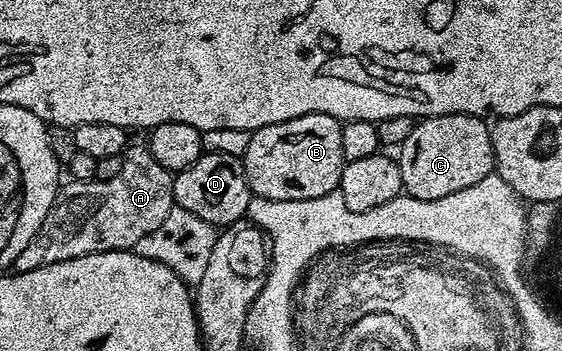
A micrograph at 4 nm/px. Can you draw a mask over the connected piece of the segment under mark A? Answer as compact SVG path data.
M129 146L118 177L99 181L68 181L61 186L54 205L42 221L38 233L18 253L16 271L29 271L74 257L93 255L103 251L126 251L146 234L154 232L173 206L173 172L162 169L149 153L147 146Z

